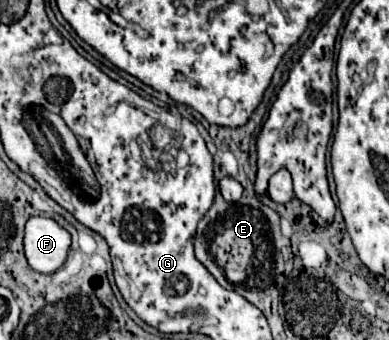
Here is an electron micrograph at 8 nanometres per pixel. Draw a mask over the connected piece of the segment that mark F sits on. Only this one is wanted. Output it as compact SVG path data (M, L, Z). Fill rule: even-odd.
M30 217L26 223L24 251L34 271L54 273L70 251L70 233L50 217Z

